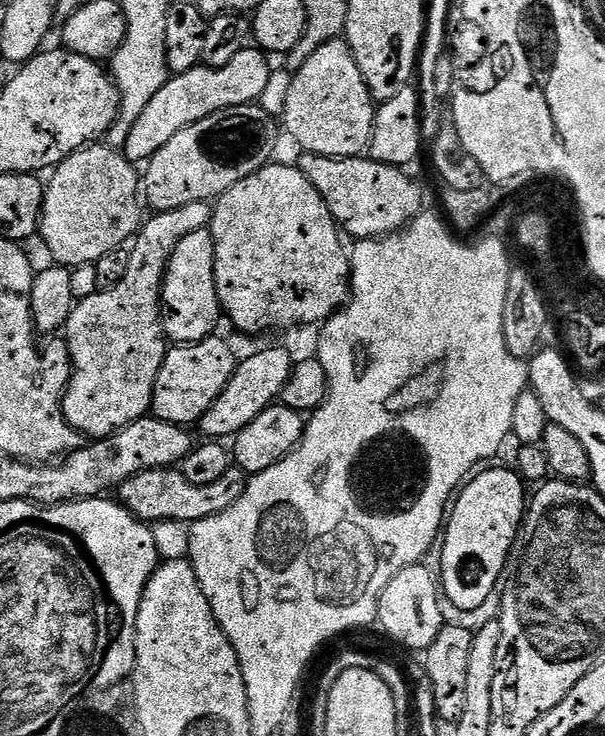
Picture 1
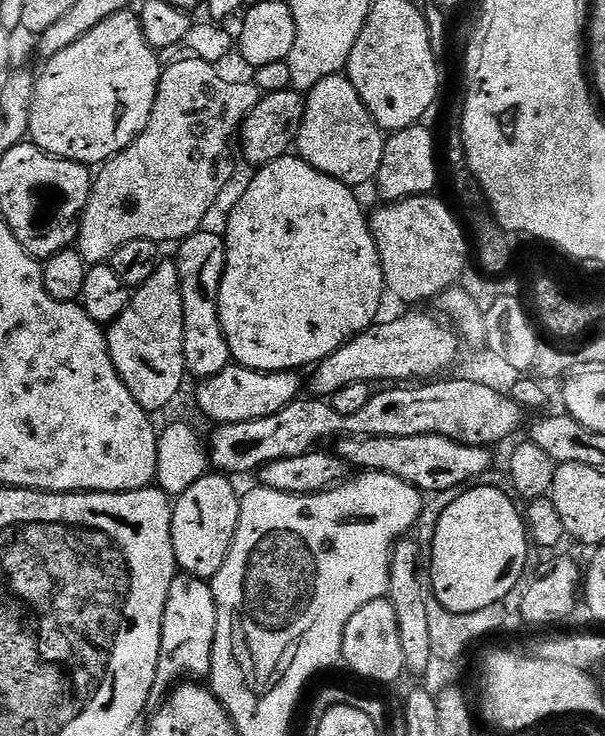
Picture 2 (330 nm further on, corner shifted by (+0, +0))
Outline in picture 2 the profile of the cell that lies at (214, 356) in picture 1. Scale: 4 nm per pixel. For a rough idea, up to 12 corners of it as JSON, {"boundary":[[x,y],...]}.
{"boundary":[[229,366],[199,381],[213,425],[278,414],[301,395],[299,371]]}

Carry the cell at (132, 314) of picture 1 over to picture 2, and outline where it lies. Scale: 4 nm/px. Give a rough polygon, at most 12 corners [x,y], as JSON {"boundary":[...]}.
{"boundary":[[176,261],[107,329],[130,394],[157,414],[186,381]]}

